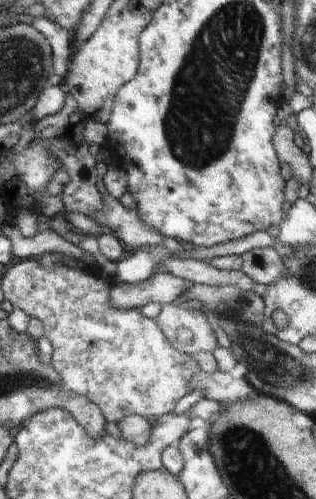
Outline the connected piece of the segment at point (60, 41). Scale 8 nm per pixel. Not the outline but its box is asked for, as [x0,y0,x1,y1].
[31,18,72,79]

